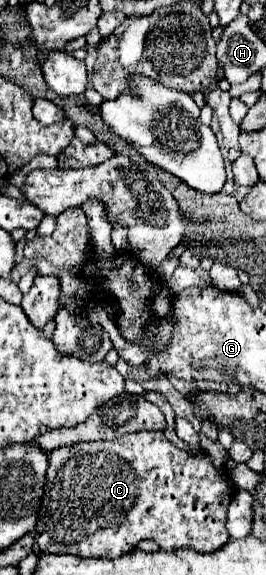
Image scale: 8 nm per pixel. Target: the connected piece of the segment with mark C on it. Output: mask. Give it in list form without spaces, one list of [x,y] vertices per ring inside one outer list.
[[[135,432],[125,434],[117,440],[105,440],[105,442],[77,442],[71,446],[57,448],[49,452],[49,472],[47,472],[47,484],[45,484],[45,496],[41,500],[39,518],[37,518],[37,530],[35,530],[35,542],[41,548],[41,552],[51,554],[75,554],[79,558],[117,558],[137,546],[137,542],[149,538],[155,540],[163,550],[177,550],[177,548],[195,548],[197,552],[213,552],[221,548],[221,544],[229,542],[229,534],[225,532],[225,510],[229,506],[229,500],[233,498],[233,488],[227,486],[225,476],[213,468],[207,454],[191,454],[185,450],[179,450],[173,446],[163,432]]]

